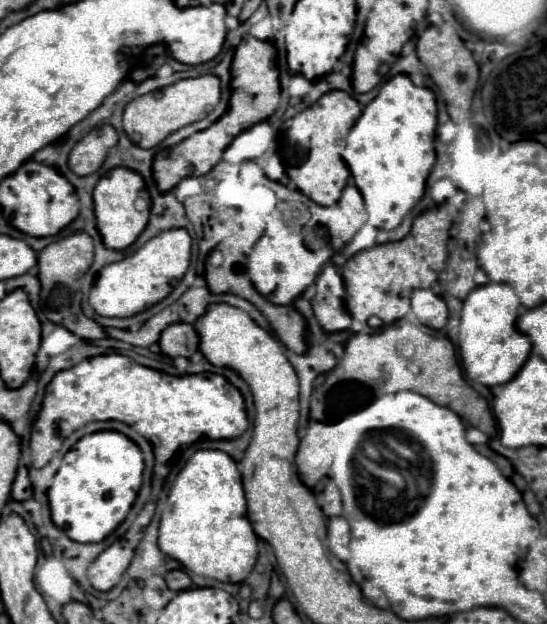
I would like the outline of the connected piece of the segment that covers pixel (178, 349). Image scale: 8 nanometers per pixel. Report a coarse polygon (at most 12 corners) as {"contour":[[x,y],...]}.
{"contour":[[184,322],[162,332],[160,350],[190,358],[198,350],[194,326]]}

